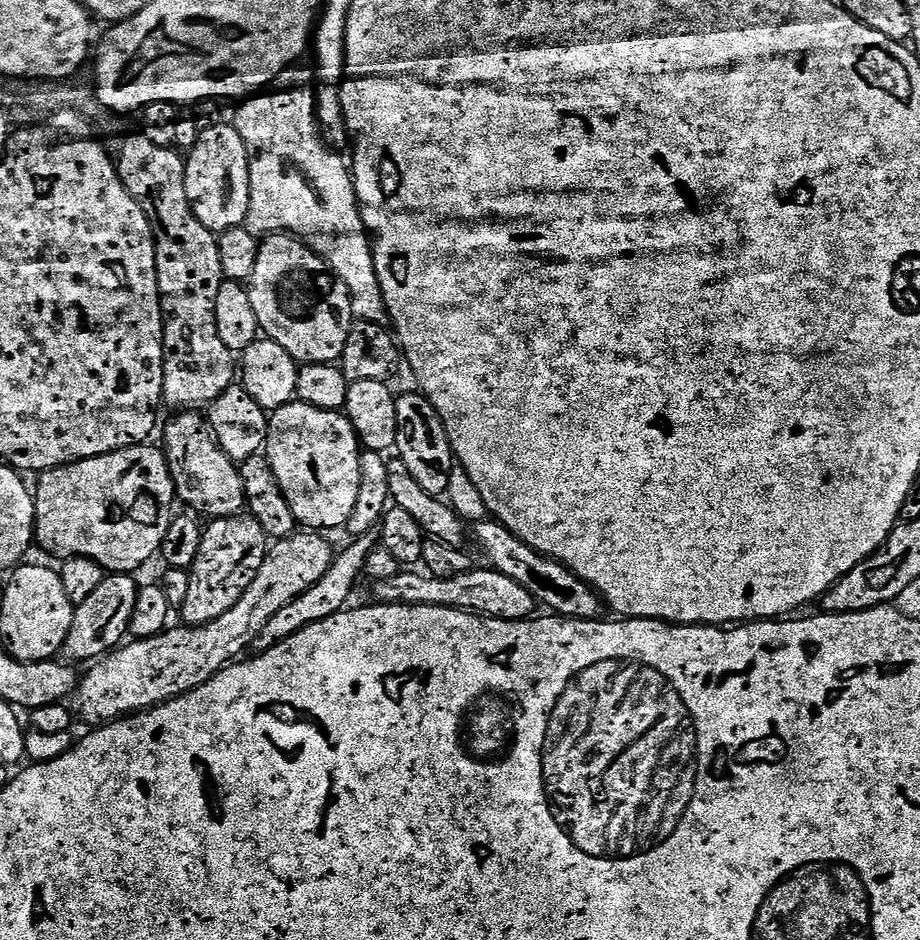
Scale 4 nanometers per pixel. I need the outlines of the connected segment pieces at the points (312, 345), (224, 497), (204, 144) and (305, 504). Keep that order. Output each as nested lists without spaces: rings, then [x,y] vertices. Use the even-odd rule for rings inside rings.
[[[278,231],[261,239],[250,291],[261,325],[301,365],[336,364],[343,357],[354,323],[352,289],[300,237]]]
[[[184,410],[164,428],[163,451],[168,458],[168,468],[181,501],[189,500],[209,512],[209,517],[238,516],[245,511],[244,483],[237,461],[224,452],[212,425],[200,417],[196,410]]]
[[[235,124],[210,126],[201,131],[196,145],[186,156],[186,190],[192,199],[192,209],[196,217],[214,233],[225,232],[231,228],[241,227],[247,221],[252,197],[252,161],[248,144]]]
[[[293,402],[270,416],[266,454],[297,521],[308,530],[343,529],[360,493],[361,439],[343,411]]]

